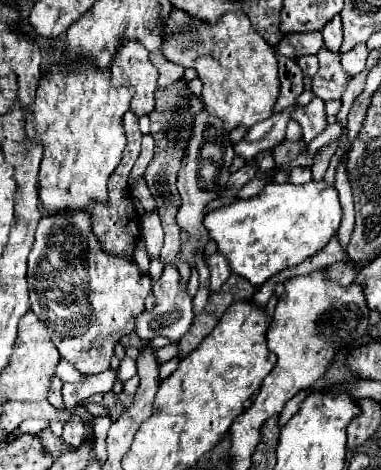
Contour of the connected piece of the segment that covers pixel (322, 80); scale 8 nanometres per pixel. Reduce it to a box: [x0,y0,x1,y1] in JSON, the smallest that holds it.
[311,48,349,100]

